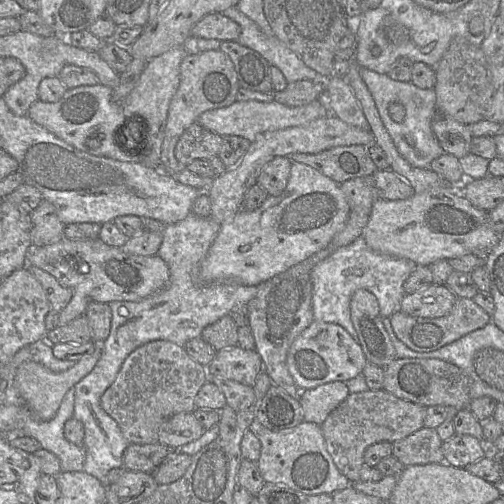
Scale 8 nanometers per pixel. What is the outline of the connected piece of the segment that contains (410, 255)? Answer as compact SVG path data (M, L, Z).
M439 186L402 200L377 198L371 208L362 237L374 251L405 258L417 265L429 266L438 260L448 260L467 254L486 255L499 242L502 234L496 233L489 225L488 212L474 207L456 186Z

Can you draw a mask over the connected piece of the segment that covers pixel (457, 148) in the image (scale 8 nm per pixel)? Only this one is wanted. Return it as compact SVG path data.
M435 112L431 127L445 153L458 159L470 153L472 135L467 125Z

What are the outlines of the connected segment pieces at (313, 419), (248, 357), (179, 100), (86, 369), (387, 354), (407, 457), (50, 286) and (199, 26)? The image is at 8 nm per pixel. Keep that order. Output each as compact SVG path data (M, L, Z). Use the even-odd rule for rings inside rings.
M329 382L312 389L302 390L299 402L304 412L304 421L322 425L328 415L350 394L345 382Z
M237 345L217 351L206 369L209 376L226 378L253 387L263 370L263 362L255 349L245 350Z
M192 48L181 62L180 83L170 101L160 156L161 171L175 176L183 168L174 153L181 134L186 128L196 123L203 112L234 103L239 88L234 64L226 53L220 49L196 51Z
M97 344L97 349L92 354L83 357L76 362L74 367L62 372L53 372L34 361L22 363L16 370L15 386L31 415L42 421L53 419L68 390L75 387L81 379L92 371L100 357L101 345Z
M366 289L356 290L351 298L350 314L367 361L381 368L388 366L397 358L396 351L384 327L378 300L375 295Z
M423 427L392 445L392 455L404 467L444 462L443 441L436 429Z
M26 265L29 271L40 282L50 304L50 311L45 319L45 326L48 331L55 328L54 317L71 300L72 291L62 286L57 279L48 272L32 265Z
M221 12L207 14L192 28L192 38L220 41L237 41L240 33L240 25Z

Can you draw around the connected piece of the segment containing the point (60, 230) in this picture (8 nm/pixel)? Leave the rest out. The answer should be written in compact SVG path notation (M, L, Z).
M43 200L30 213L32 246L39 247L59 241L64 237L65 224L60 221L55 206Z

